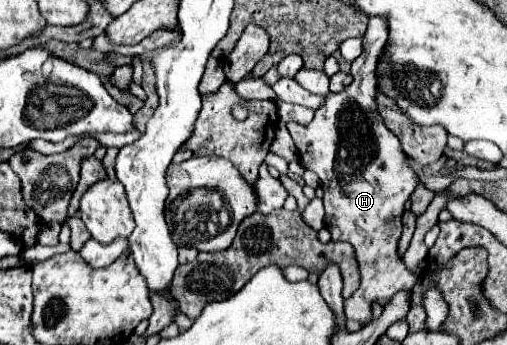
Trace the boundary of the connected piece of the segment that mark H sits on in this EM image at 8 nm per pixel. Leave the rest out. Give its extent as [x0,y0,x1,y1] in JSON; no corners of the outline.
[288,19,418,323]

